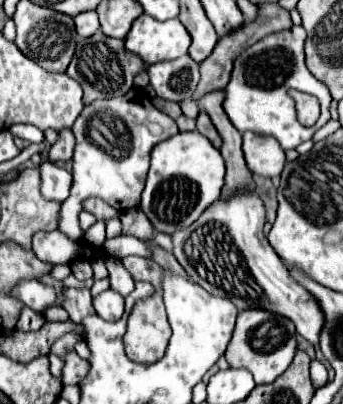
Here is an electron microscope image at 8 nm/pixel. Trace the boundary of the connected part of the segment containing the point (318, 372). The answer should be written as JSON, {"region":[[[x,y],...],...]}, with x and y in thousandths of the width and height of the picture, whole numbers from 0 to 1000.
{"region":[[[913,891],[913,896],[907,896],[907,941],[913,941],[924,955],[953,950],[953,911],[948,911],[930,891]]]}

